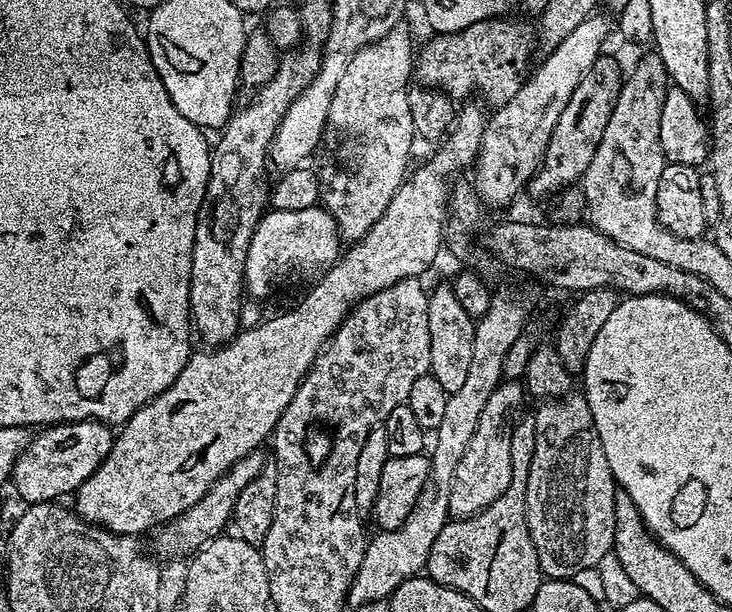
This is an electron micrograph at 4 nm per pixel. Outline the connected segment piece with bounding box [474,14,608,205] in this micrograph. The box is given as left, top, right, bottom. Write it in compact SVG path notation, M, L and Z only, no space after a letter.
M600 15L588 16L586 22L562 38L562 42L545 55L548 57L540 65L535 65L522 90L487 117L474 165L474 187L485 205L510 203L519 192L527 189L529 180L544 163L550 134L554 134L554 126L558 126L558 118L562 118L562 110L566 110L570 94L578 90L582 74L586 74L586 70L590 70L602 55L600 44L608 40L608 20Z

